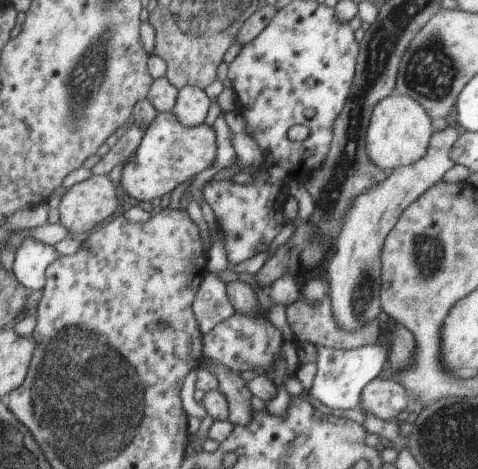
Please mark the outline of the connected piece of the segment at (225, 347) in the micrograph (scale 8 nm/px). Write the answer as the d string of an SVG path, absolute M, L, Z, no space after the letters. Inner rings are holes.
M235 313L226 321L215 325L211 332L204 336L204 355L210 360L231 369L232 371L242 372L247 367L256 371L257 374L266 375L265 370L273 367L269 371L274 371L272 380L281 381L285 374L283 365L284 358L279 355L280 345L282 344L282 334L268 320L254 319L247 315Z

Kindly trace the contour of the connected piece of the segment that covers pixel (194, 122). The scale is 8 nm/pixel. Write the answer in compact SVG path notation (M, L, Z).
M187 85L179 90L172 113L183 126L196 127L205 123L210 104L205 90Z

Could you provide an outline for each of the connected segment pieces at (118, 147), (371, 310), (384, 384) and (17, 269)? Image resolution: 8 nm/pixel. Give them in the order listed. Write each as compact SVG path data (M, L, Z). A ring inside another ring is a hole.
M130 125L118 142L108 150L108 154L100 158L100 162L92 168L92 175L108 175L114 167L126 163L138 149L143 138L143 130L136 125Z
M453 125L436 132L431 138L428 153L418 163L400 166L387 172L379 184L369 187L356 196L343 215L341 230L328 256L326 278L331 302L334 304L336 323L346 331L360 329L382 312L379 291L382 282L382 251L388 234L395 229L400 214L412 202L423 196L432 186L444 179L446 172L454 166L451 150L458 142L460 129Z
M381 375L363 390L358 408L376 418L393 421L406 408L409 393L392 378Z
M27 239L16 251L13 274L29 290L45 288L47 267L60 256L52 245Z

